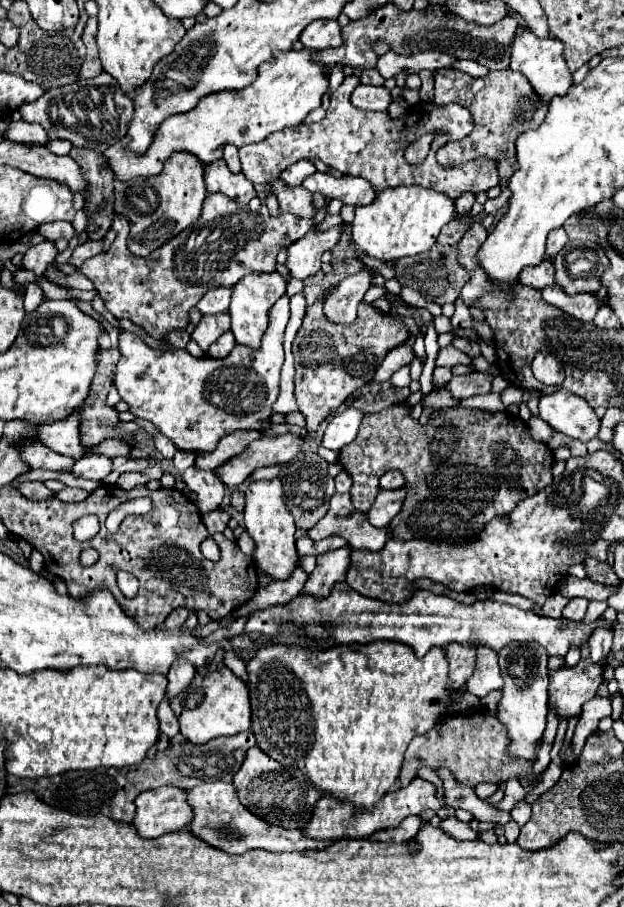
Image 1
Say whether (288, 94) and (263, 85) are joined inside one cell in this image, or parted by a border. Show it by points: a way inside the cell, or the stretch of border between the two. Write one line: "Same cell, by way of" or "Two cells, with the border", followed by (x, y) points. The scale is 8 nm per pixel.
Same cell, by way of (276, 93)

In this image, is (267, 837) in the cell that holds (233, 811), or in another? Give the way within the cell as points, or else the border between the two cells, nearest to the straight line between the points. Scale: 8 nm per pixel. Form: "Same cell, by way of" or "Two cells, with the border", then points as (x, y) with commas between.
Same cell, by way of (250, 828)

